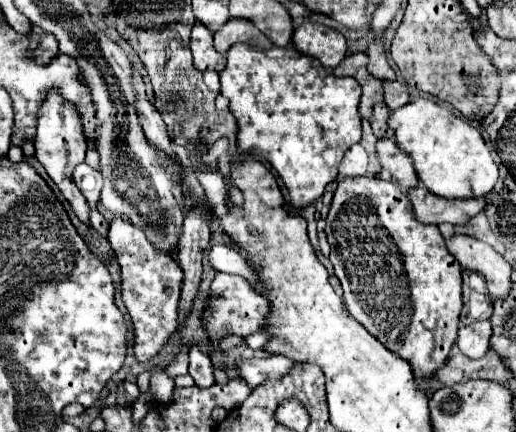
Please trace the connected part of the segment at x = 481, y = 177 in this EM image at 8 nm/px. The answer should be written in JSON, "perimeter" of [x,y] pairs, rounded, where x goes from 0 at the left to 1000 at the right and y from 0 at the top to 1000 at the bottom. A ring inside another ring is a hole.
{"perimeter":[[[808,225],[762,257],[754,289],[766,303],[769,336],[800,363],[808,410],[835,447],[862,461],[905,461],[936,456],[955,442],[963,424],[963,382],[952,368],[948,340],[909,280],[882,271],[866,248],[831,225]]]}

